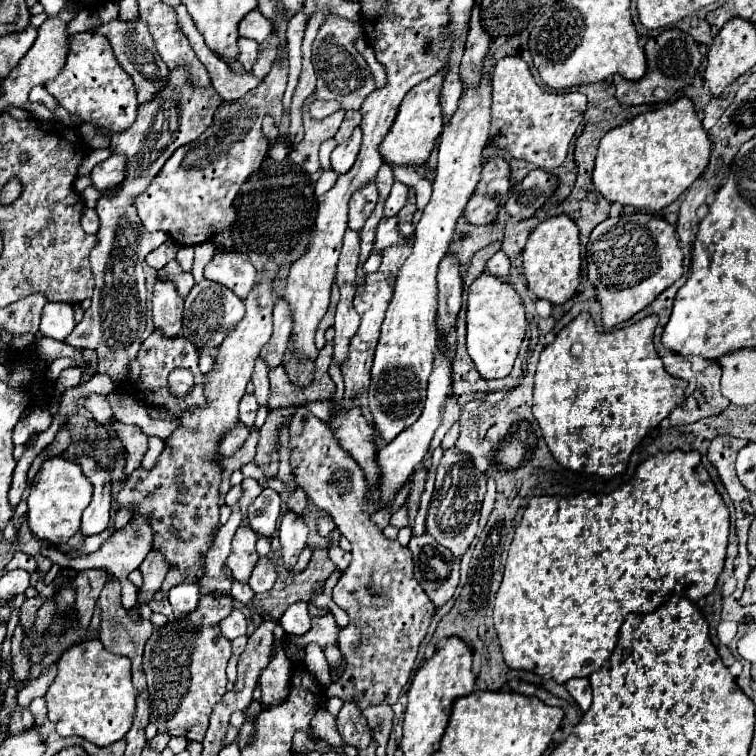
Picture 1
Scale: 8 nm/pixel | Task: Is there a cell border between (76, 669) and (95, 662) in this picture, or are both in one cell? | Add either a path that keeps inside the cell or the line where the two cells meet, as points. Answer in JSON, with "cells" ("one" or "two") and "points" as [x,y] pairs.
{"cells":"one","points":[[85,669]]}

